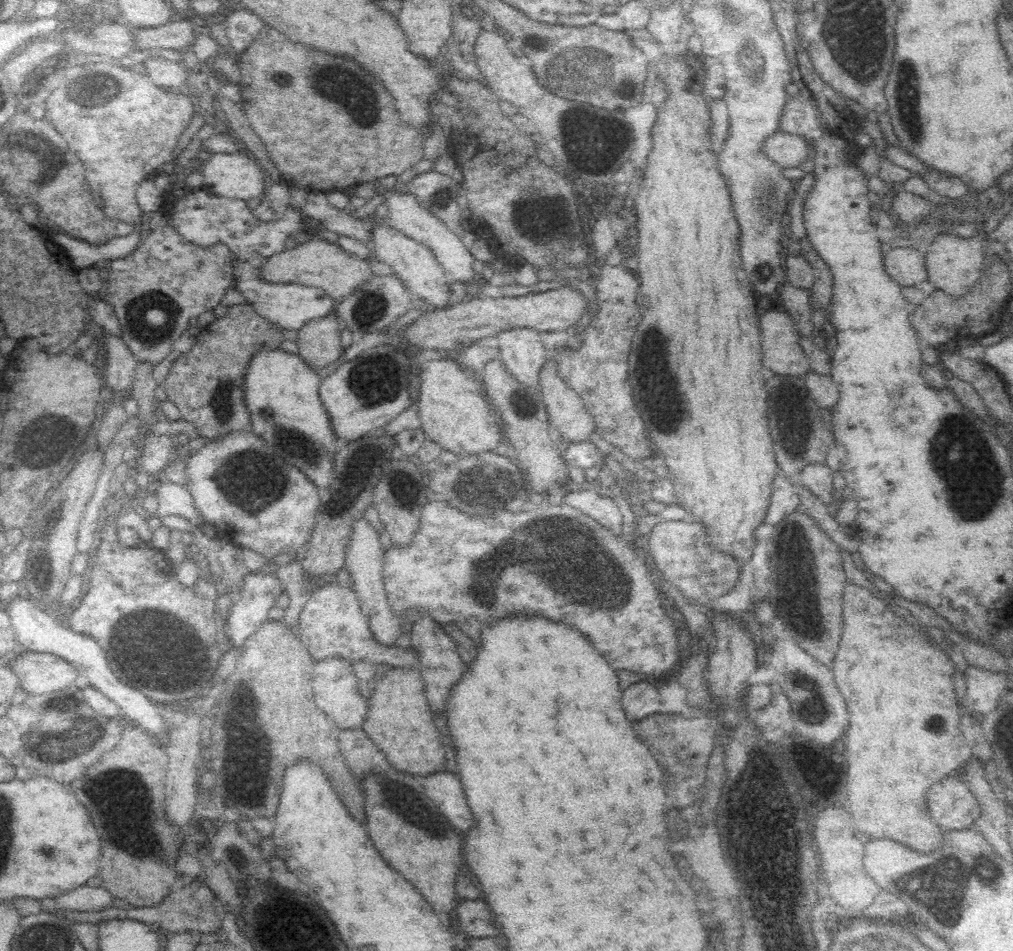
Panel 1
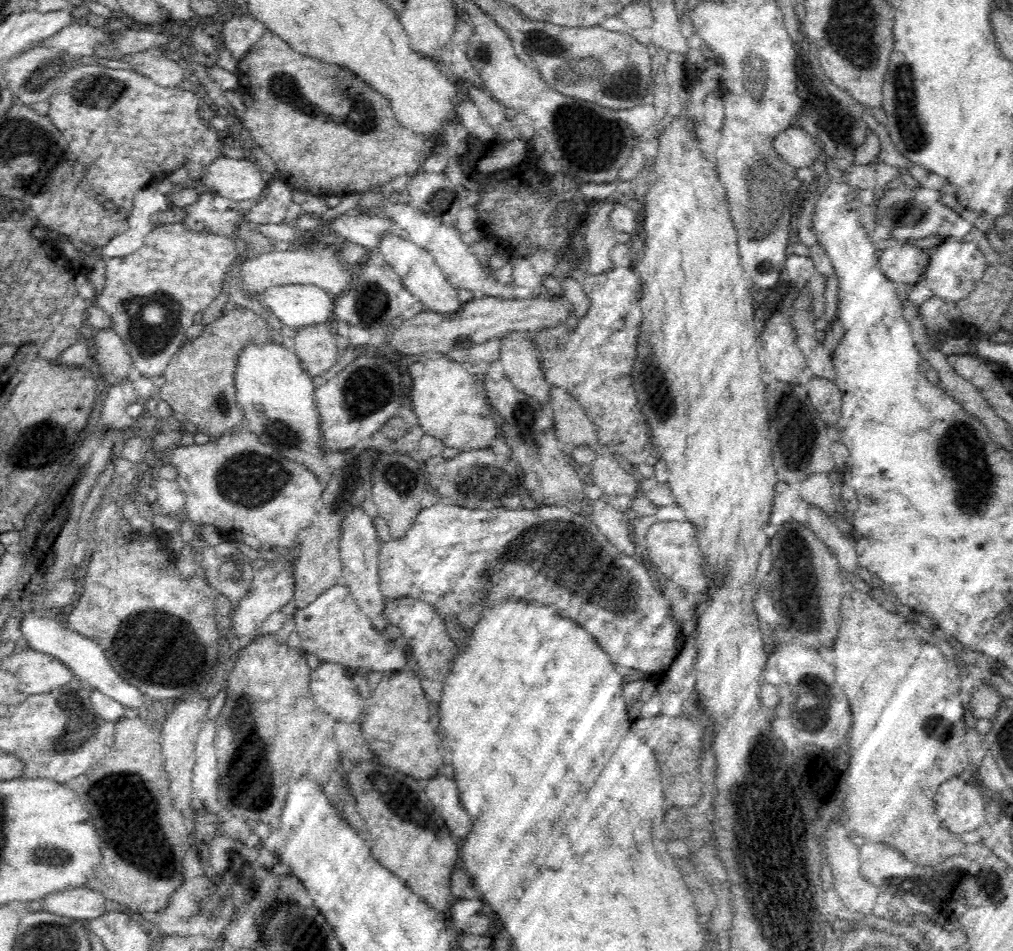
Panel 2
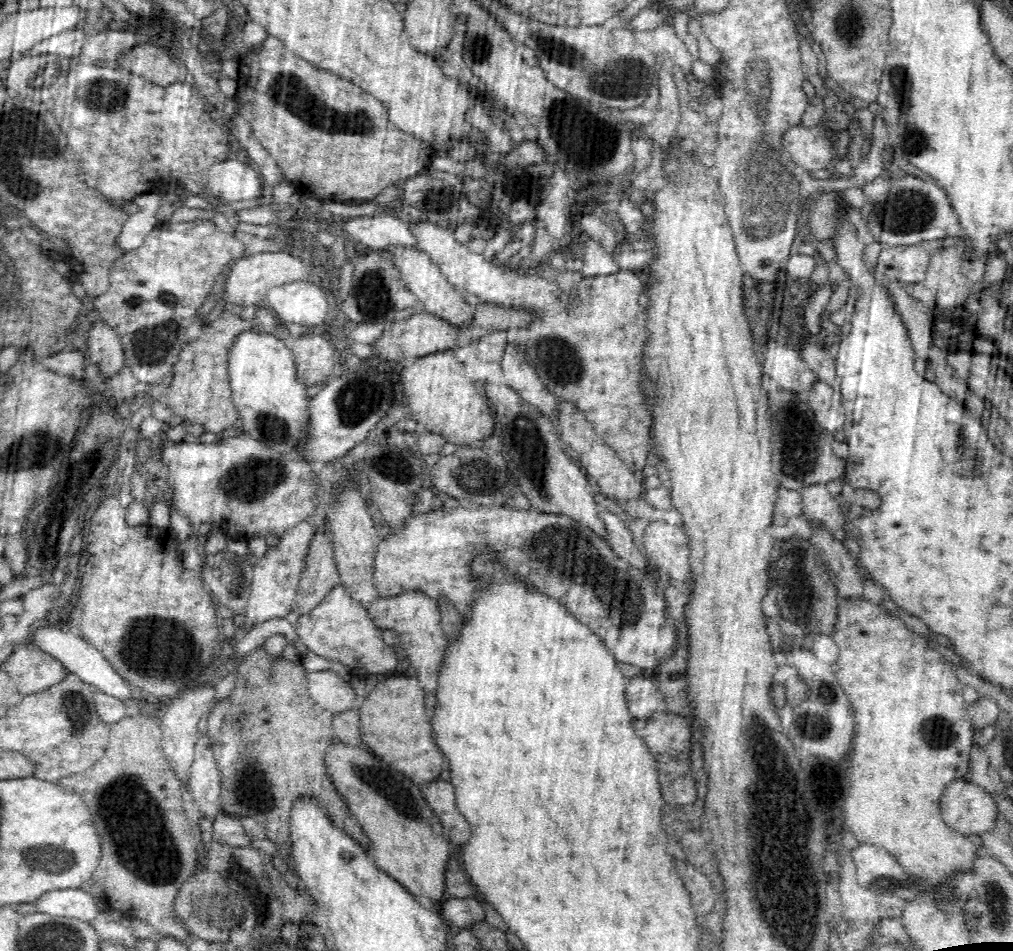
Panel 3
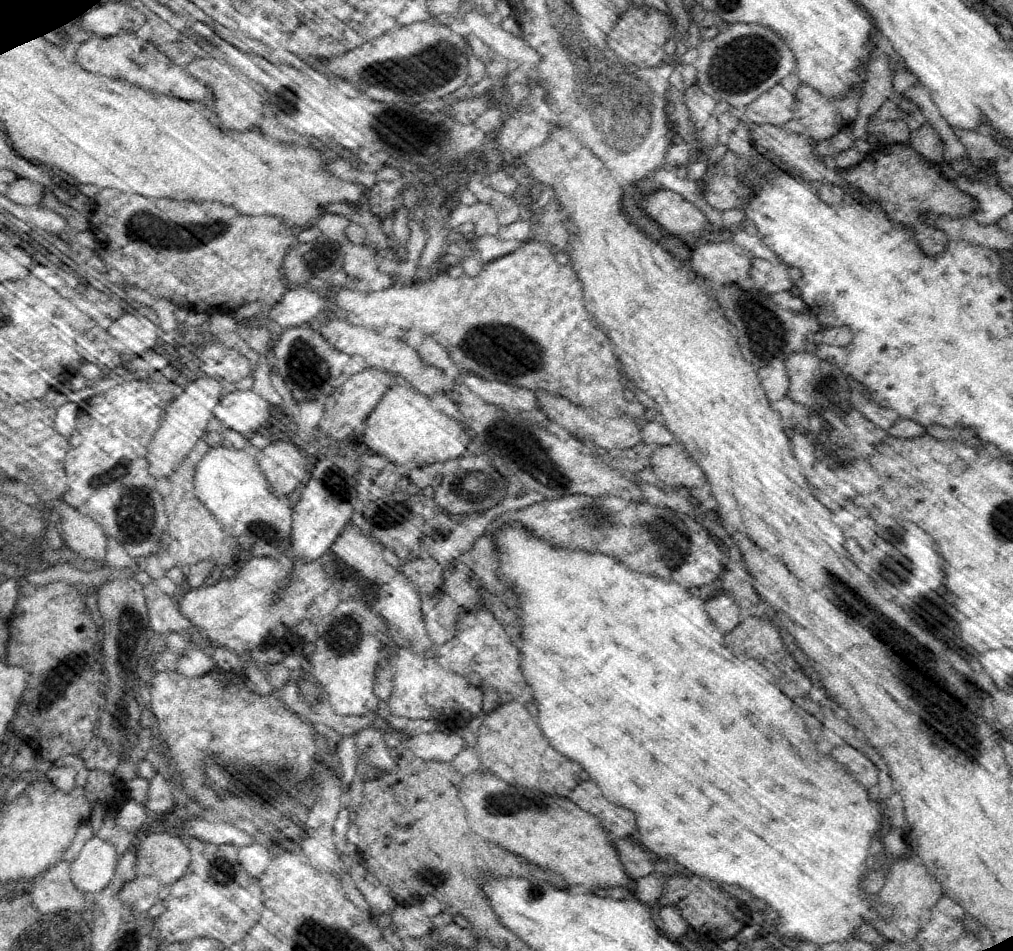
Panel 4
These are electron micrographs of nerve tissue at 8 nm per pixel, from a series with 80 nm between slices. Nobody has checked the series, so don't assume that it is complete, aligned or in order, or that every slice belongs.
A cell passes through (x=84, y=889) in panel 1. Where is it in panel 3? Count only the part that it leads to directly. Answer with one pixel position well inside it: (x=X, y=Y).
(x=77, y=903)

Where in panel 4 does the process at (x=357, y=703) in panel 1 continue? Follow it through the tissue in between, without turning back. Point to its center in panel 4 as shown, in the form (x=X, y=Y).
(x=443, y=747)

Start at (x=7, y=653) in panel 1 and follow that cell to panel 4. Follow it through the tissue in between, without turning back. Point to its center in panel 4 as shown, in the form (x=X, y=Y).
(x=94, y=868)

